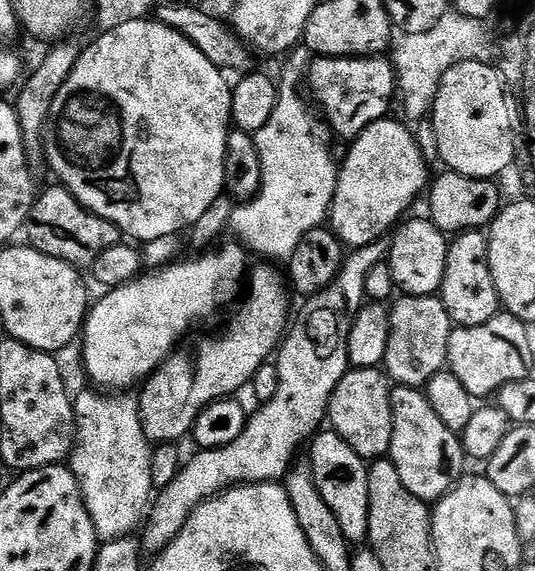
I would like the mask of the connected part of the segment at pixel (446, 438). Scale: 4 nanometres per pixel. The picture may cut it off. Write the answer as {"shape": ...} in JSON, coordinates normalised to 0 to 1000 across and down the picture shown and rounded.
{"shape":[[[736,680],[731,692],[731,713],[735,715],[735,753],[725,799],[733,806],[738,825],[746,825],[746,839],[753,839],[753,853],[761,853],[768,867],[776,867],[796,881],[815,881],[862,841],[871,827],[869,781],[862,778],[856,760],[828,748],[828,734],[813,727],[813,713],[806,713],[800,694],[785,680]]]}

